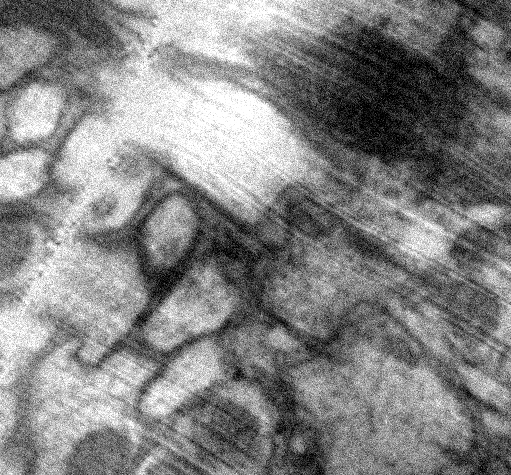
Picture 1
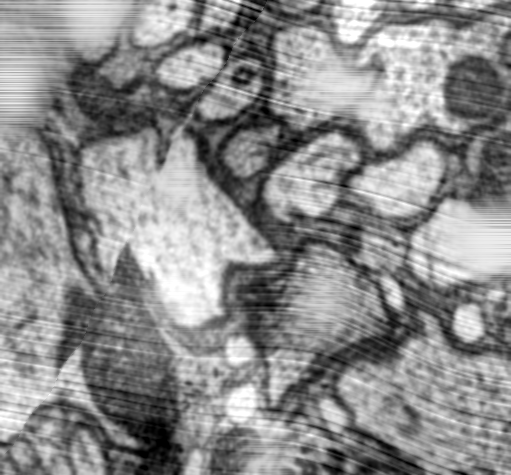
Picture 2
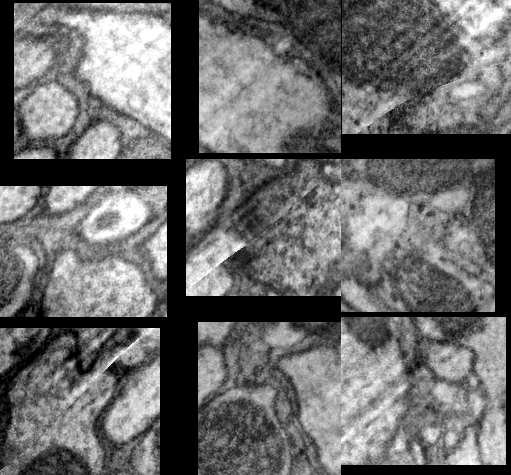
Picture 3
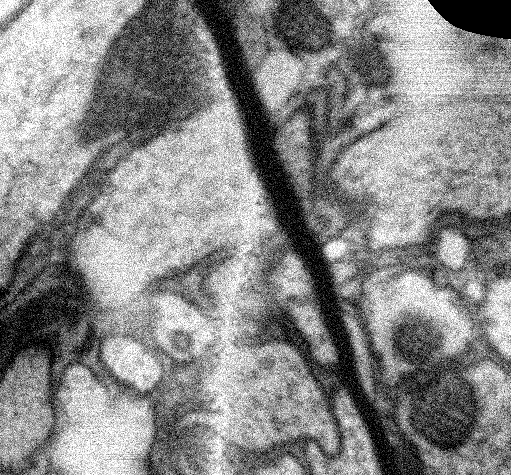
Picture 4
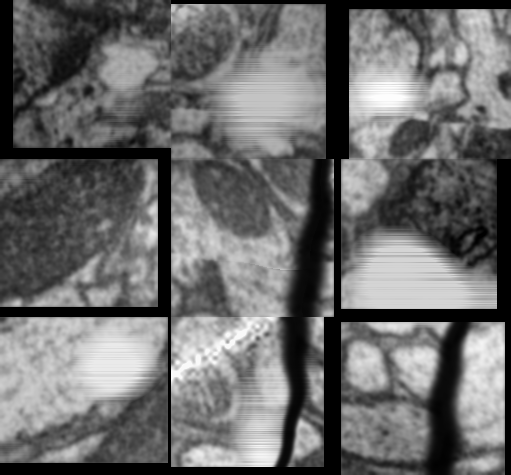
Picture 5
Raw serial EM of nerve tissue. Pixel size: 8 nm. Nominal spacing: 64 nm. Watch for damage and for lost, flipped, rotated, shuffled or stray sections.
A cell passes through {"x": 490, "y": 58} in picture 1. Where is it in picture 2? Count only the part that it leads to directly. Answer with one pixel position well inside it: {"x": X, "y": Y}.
{"x": 88, "y": 455}

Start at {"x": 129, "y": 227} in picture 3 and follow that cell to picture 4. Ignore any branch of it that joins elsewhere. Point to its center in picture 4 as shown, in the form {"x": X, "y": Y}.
{"x": 180, "y": 330}

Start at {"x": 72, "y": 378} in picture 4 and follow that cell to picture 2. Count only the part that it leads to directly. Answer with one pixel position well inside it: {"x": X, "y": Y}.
{"x": 163, "y": 17}

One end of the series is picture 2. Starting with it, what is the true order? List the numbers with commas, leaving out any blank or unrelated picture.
2, 4, 1, 5, 3

